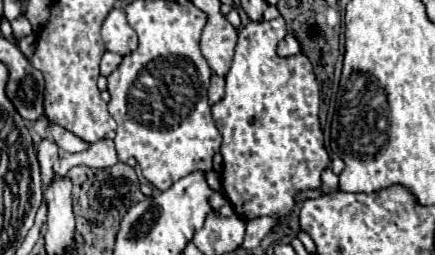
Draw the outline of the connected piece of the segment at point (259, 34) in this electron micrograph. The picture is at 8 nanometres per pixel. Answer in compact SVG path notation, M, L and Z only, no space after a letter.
M273 19L263 23L249 23L239 29L235 45L235 57L229 73L225 75L225 97L215 103L213 119L223 135L223 189L235 213L245 219L253 217L287 217L295 205L295 193L307 187L321 187L321 171L330 165L331 159L323 145L323 133L319 119L321 103L320 86L313 73L311 61L305 55L277 57L277 43L287 35L285 19Z

